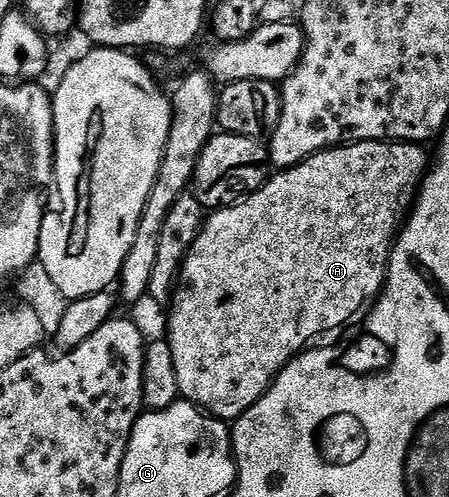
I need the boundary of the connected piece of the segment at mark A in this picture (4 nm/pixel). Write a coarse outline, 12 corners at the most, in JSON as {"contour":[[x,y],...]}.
{"contour":[[419,143],[213,210],[166,342],[235,421],[383,292]]}

